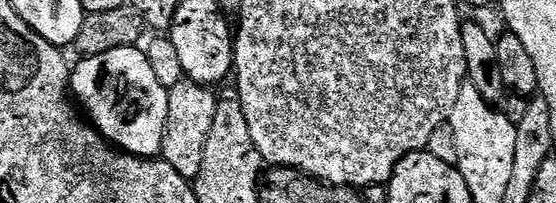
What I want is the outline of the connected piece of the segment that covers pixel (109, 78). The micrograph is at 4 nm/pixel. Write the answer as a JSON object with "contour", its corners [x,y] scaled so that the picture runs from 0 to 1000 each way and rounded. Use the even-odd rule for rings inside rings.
{"contour":[[[248,227],[196,241],[196,261],[160,271],[140,300],[128,355],[124,448],[146,527],[149,502],[147,542],[171,640],[227,759],[250,764],[255,783],[281,778],[293,734],[304,478],[302,433],[275,360],[263,246]]]}

